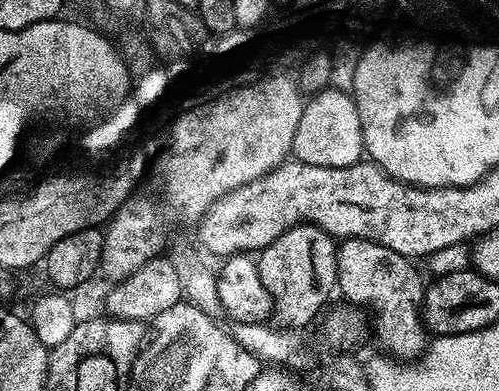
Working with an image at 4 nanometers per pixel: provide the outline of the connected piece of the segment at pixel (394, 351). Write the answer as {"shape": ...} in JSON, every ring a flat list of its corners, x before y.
{"shape":[[345,237,336,247,336,284,339,292,344,292,343,300,357,307,370,305,376,309,376,333,385,345,387,352,400,359,414,359,426,347,426,330,422,310,424,307,424,290,426,281,420,278,409,258,398,255,398,251,390,251,377,241,365,237]]}

